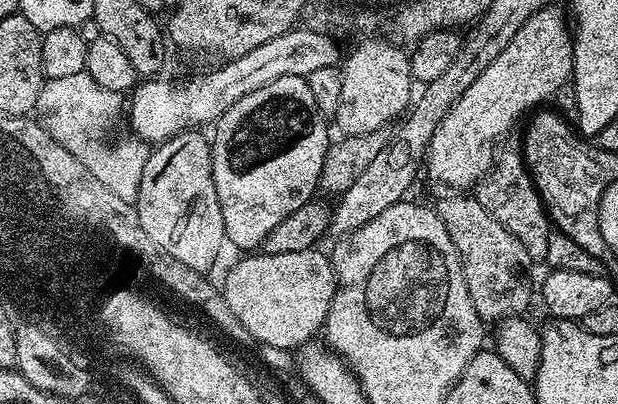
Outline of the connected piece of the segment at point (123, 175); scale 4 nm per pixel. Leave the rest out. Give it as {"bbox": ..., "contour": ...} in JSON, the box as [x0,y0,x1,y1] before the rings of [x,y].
{"bbox":[35,70,151,203],"contour":[[[84,70],[72,76],[47,79],[38,95],[35,115],[55,139],[71,149],[73,155],[90,164],[93,176],[102,187],[119,199],[134,203],[151,149],[144,140],[133,137],[118,147],[105,143],[104,136],[121,109],[121,99],[120,92],[105,89]]]}

